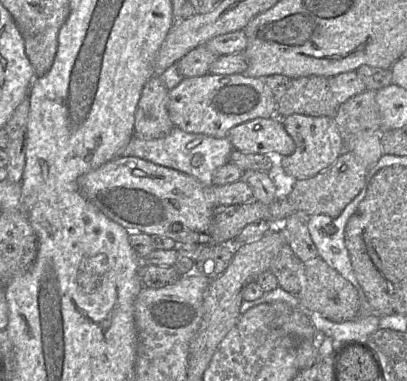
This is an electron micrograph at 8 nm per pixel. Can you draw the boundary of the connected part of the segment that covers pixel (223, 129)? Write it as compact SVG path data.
M207 73L203 76L183 78L169 91L167 108L174 127L188 133L223 138L238 124L255 118L276 116L277 103L262 78L250 77L245 73Z

